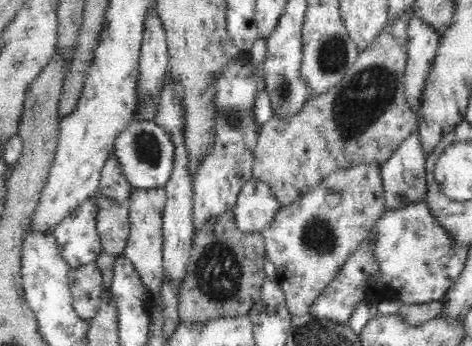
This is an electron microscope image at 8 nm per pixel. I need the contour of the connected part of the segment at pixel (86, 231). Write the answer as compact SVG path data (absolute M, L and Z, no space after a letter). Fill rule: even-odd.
M91 198L54 228L58 253L71 269L89 264L104 254L97 226L97 200Z

